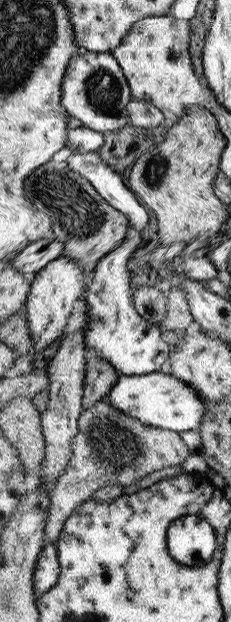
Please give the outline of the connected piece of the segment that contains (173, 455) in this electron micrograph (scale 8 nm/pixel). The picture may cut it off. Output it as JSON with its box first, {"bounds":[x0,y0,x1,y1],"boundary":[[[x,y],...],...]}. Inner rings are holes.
{"bounds":[47,399,194,544],"boundary":[[[99,399],[95,407],[85,408],[80,418],[81,430],[75,437],[71,466],[52,492],[53,507],[47,524],[47,541],[55,544],[62,539],[67,522],[89,499],[111,484],[137,485],[149,474],[182,465],[194,450],[180,432],[149,426],[142,420],[115,407],[111,400]]]}

